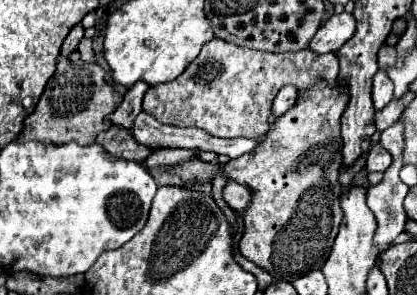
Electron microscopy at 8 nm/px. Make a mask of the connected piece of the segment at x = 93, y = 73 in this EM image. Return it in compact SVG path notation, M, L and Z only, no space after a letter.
M59 57L57 71L45 85L45 91L35 107L35 111L25 119L25 127L19 135L19 141L37 139L43 143L81 143L89 145L95 141L97 133L111 127L107 119L109 113L117 109L121 95L111 83L105 81L105 71L97 63L69 61Z

